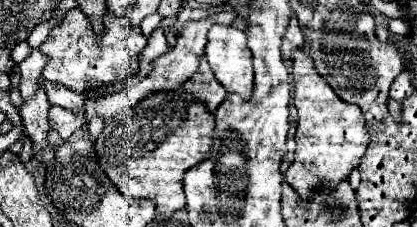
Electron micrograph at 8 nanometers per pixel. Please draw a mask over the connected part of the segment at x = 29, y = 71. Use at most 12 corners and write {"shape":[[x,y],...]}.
{"shape":[[39,48],[19,64],[23,100],[41,80],[47,56]]}

